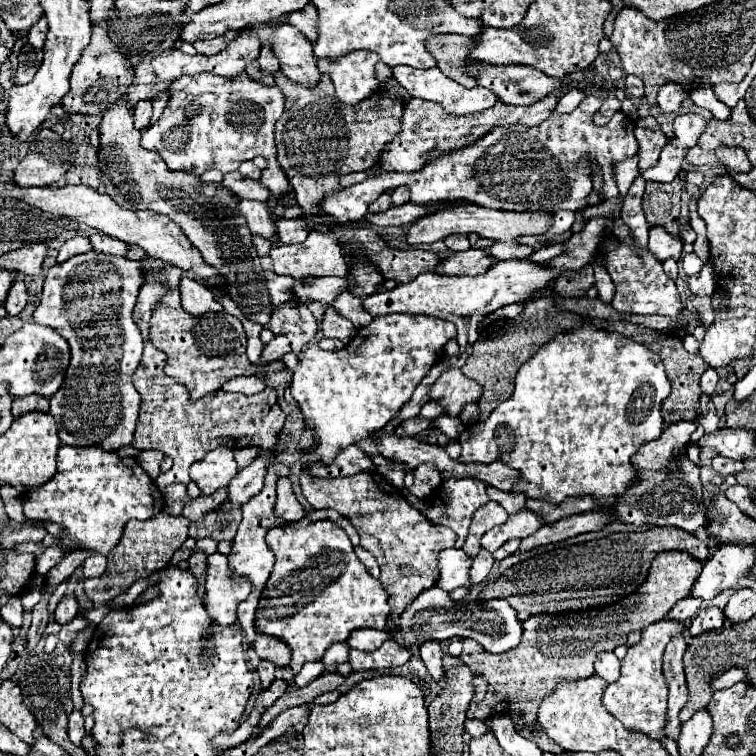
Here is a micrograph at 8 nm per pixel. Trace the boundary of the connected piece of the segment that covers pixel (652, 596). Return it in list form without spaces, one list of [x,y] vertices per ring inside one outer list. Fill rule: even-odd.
[[[658,554],[658,558],[654,558],[652,562],[646,582],[638,588],[638,592],[604,608],[560,614],[532,614],[522,622],[520,644],[506,654],[478,652],[478,642],[466,638],[460,660],[472,670],[472,674],[484,676],[488,682],[484,698],[472,700],[468,718],[486,720],[488,716],[492,716],[492,712],[508,714],[524,738],[536,742],[544,752],[562,754],[564,750],[552,738],[548,738],[536,722],[542,700],[548,698],[560,682],[582,680],[594,674],[592,666],[596,654],[626,644],[626,636],[632,630],[644,630],[646,626],[666,618],[672,606],[690,594],[690,586],[696,582],[702,566],[702,562],[686,558],[686,554]],[[534,732],[538,732],[540,736],[534,736]]]

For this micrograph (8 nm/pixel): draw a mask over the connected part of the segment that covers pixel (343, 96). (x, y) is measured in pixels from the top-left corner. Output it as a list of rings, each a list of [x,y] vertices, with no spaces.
[[[360,50],[342,58],[318,58],[318,70],[330,76],[340,102],[356,104],[378,88],[378,80],[374,78],[378,60],[376,54]]]

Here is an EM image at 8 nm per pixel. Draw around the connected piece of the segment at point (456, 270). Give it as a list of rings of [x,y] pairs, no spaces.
[[[470,248],[466,252],[456,252],[444,258],[442,266],[436,272],[446,276],[462,276],[462,274],[478,276],[478,274],[484,274],[492,264],[494,264],[494,258],[490,254],[486,254],[484,250]]]

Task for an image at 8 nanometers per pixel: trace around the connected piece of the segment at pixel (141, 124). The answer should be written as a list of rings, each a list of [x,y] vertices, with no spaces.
[[[148,100],[138,102],[134,106],[134,126],[138,130],[144,130],[144,128],[148,128],[150,118],[152,118],[152,102],[148,102]]]

